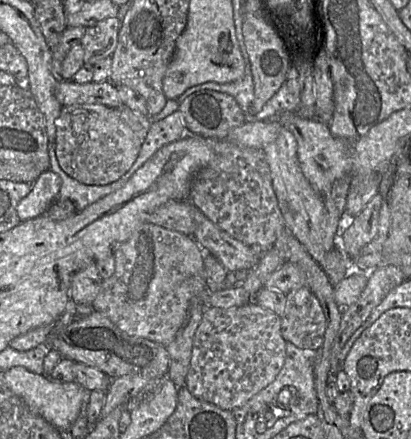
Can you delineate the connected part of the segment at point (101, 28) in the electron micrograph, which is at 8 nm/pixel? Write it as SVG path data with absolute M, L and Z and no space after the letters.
M116 16L86 28L80 41L84 49L84 63L95 65L112 56L118 43L120 25L121 21Z

